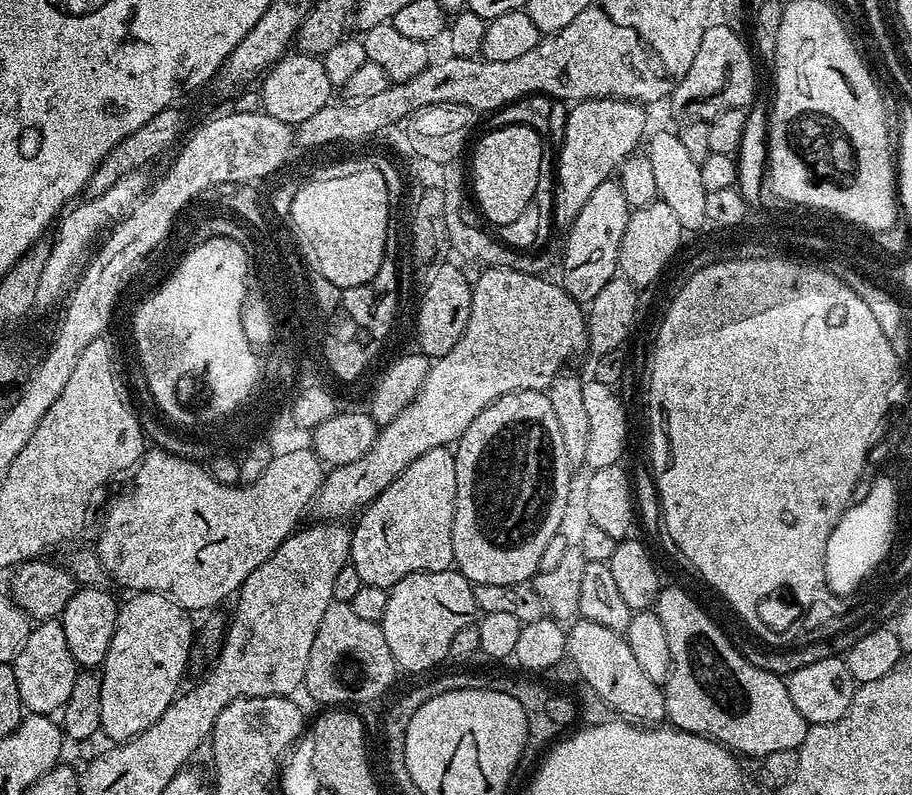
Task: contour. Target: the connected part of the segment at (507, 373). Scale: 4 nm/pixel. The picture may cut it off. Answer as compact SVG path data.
M486 268L472 284L470 298L470 318L462 338L446 355L431 361L425 381L422 382L417 396L409 402L404 410L389 424L377 431L374 442L366 454L346 466L332 468L320 483L320 492L314 501L317 517L325 521L337 518L348 518L348 515L359 513L371 500L414 458L426 454L426 450L447 448L455 445L457 440L466 434L466 426L486 410L498 398L511 392L534 390L543 392L550 387L556 376L560 375L563 365L575 352L585 351L588 342L588 321L585 309L570 294L564 291L559 283L551 284L543 275L531 276L509 268Z

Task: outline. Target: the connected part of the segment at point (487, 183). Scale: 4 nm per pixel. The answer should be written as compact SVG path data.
M511 124L505 128L485 131L480 141L475 141L470 164L470 192L476 195L480 212L493 226L509 224L530 206L538 186L538 166L542 166L545 141L530 126Z

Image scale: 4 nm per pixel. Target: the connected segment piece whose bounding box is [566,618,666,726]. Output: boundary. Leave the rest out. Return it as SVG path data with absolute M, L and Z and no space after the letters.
M583 618L577 619L571 627L567 629L566 656L578 665L581 681L585 685L588 683L616 711L613 713L644 726L659 725L665 719L664 689L661 685L650 682L650 678L646 678L623 635L606 626L598 626L598 622Z

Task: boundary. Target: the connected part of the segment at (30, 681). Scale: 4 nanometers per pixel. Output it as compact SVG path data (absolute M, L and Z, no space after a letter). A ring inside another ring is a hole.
M59 619L39 621L28 633L11 666L14 678L18 678L18 694L22 694L22 702L29 713L52 716L63 709L74 687L78 665L70 654L70 646L66 646L66 630L62 630Z

